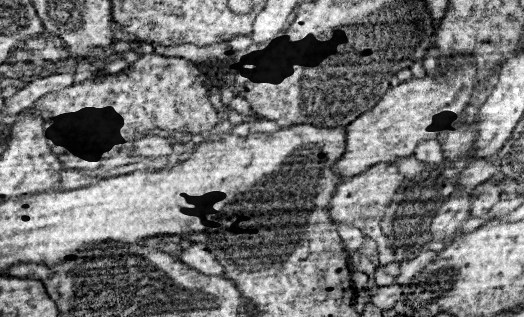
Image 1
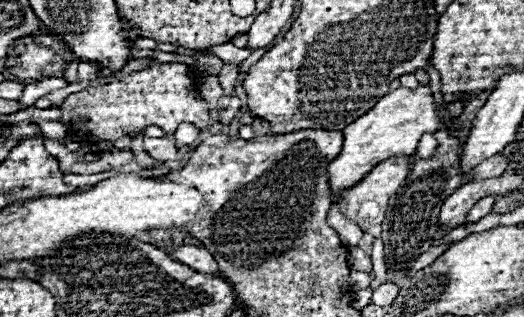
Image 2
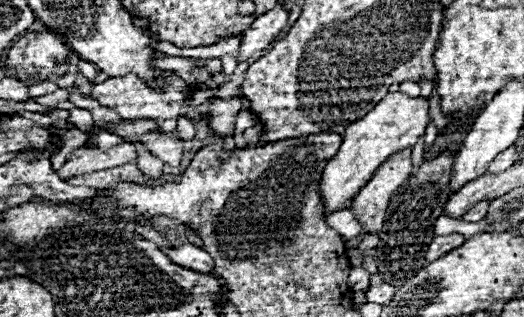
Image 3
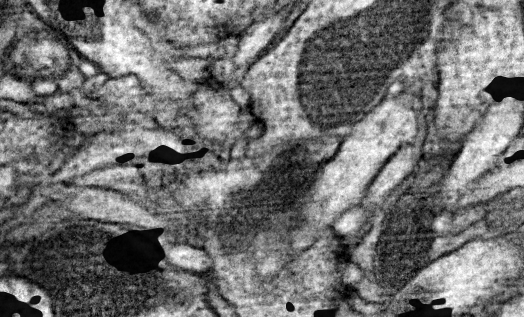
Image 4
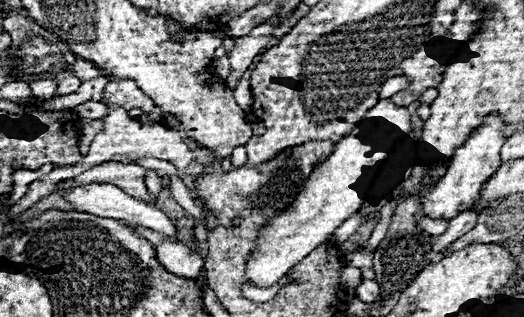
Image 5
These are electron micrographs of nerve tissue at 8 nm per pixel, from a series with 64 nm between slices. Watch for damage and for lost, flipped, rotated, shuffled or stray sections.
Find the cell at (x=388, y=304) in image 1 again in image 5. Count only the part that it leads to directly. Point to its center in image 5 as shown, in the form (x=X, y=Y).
(x=369, y=291)

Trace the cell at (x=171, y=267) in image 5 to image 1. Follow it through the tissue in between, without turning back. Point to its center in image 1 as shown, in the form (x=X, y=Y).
(x=198, y=257)

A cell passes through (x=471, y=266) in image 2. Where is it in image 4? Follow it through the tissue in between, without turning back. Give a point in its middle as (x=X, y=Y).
(x=450, y=286)

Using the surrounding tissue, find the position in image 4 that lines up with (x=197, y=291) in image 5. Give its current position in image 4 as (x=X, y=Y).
(x=199, y=287)

